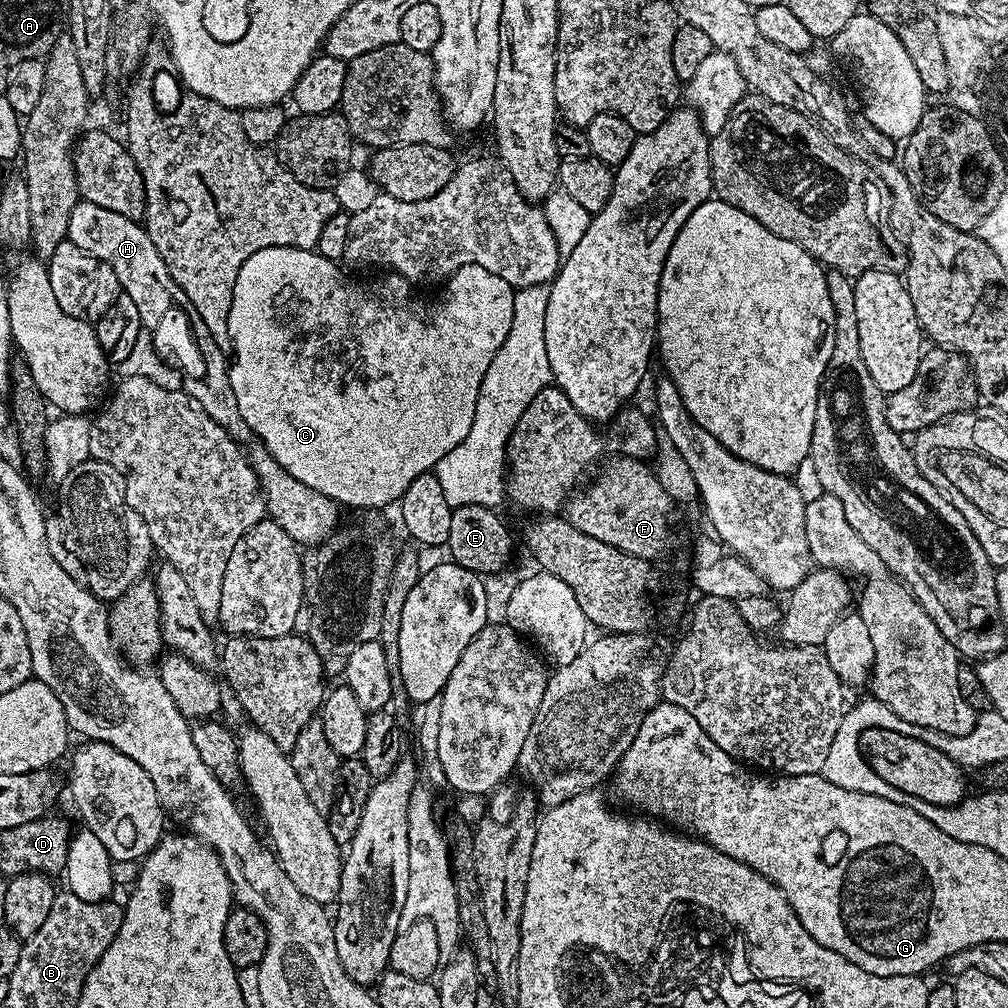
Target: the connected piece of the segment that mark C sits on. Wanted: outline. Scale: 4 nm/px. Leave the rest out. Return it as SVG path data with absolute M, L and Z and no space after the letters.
M276 246L271 250L250 254L242 270L238 270L240 279L234 282L232 305L228 311L226 336L232 339L229 378L238 410L251 435L273 458L280 461L282 467L287 468L289 474L306 486L328 495L340 506L349 504L352 508L384 508L391 500L399 501L413 480L424 473L431 473L437 462L450 454L450 450L454 450L454 446L458 446L466 434L470 434L470 422L474 422L474 406L478 406L482 378L486 378L486 370L490 370L494 354L498 354L502 342L506 342L506 334L510 334L516 292L506 278L498 278L498 274L490 274L490 270L471 264L462 266L443 281L441 288L444 289L437 294L436 301L424 301L420 296L411 296L413 285L403 276L395 274L389 275L388 280L392 292L380 297L367 292L360 284L344 280L340 267L337 261L320 259L319 252L315 250L289 250L284 246Z

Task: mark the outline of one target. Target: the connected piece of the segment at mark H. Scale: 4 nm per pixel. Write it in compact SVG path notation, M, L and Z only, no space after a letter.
M81 199L71 212L68 239L90 253L97 263L106 263L113 269L123 295L134 302L141 325L145 329L155 328L167 310L176 306L182 308L188 302L185 292L174 281L165 260L154 246L147 227L139 221Z

